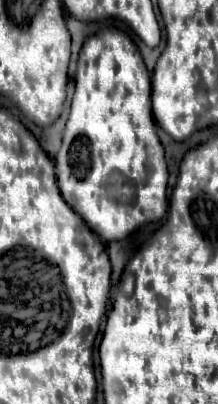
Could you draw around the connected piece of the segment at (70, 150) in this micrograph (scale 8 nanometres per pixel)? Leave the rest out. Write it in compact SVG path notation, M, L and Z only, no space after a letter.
M114 26L92 34L80 50L76 92L72 98L62 148L56 154L54 162L58 186L64 200L106 242L122 240L142 224L162 220L162 216L166 214L168 166L164 160L164 146L160 146L160 138L156 134L152 118L150 72L132 38Z

